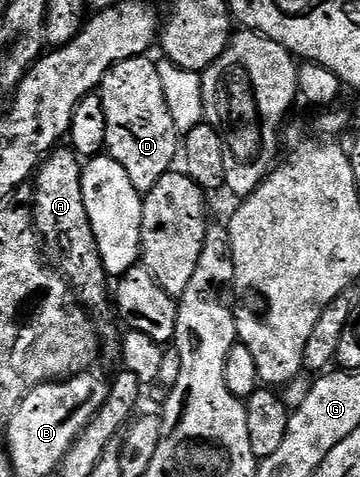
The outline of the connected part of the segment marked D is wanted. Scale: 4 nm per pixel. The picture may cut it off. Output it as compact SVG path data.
M148 55L127 58L113 65L113 69L103 78L99 95L103 102L103 110L107 114L107 138L105 147L107 155L123 170L127 170L127 178L131 178L131 186L142 194L151 191L155 182L163 178L174 167L173 159L179 156L179 133L175 121L171 118L171 110L167 110L167 98L163 98L163 82L159 82L159 70L156 63Z

